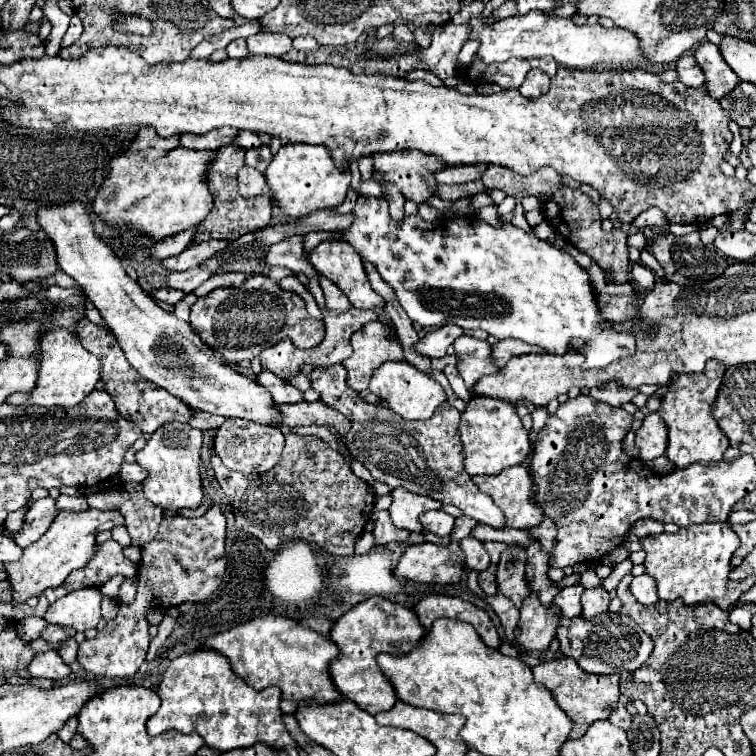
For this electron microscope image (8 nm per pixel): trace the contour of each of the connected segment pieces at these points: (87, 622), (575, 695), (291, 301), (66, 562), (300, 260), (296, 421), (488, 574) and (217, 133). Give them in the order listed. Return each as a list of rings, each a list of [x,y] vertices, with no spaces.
[[[99,588],[73,590],[51,604],[43,618],[51,624],[71,626],[77,632],[85,632],[95,628],[101,620],[101,598],[103,594]]]
[[[571,658],[543,662],[543,664],[533,666],[531,670],[533,670],[535,682],[543,684],[549,692],[553,692],[553,698],[559,704],[559,708],[563,712],[567,712],[567,716],[573,724],[569,738],[581,738],[587,732],[591,722],[605,720],[609,716],[609,708],[619,700],[619,694],[621,694],[619,692],[619,674],[611,674],[611,676],[587,674]]]
[[[261,274],[241,288],[215,288],[197,298],[191,308],[191,326],[207,346],[219,350],[227,364],[251,360],[265,346],[277,344],[283,338],[289,338],[301,350],[309,350],[319,346],[325,336],[325,324],[309,316],[303,298],[281,290],[279,284]]]
[[[59,510],[49,530],[33,544],[29,544],[23,550],[23,556],[19,562],[7,562],[5,570],[9,576],[9,582],[13,586],[13,598],[17,602],[25,602],[27,598],[43,592],[45,588],[57,588],[63,584],[63,580],[73,572],[79,570],[95,556],[95,548],[99,546],[97,534],[113,530],[115,526],[123,526],[123,516],[115,510]]]
[[[289,236],[273,244],[261,262],[265,266],[285,266],[293,272],[303,272],[307,278],[317,276],[315,268],[303,258],[303,236]]]
[[[299,402],[299,404],[281,404],[279,416],[283,416],[283,428],[295,428],[295,426],[335,426],[337,432],[343,436],[351,422],[335,412],[333,408],[327,408],[321,402]]]
[[[491,564],[485,572],[479,574],[479,586],[481,586],[481,590],[483,590],[485,594],[489,594],[489,596],[497,594],[497,584],[495,584],[495,564]]]
[[[219,128],[219,130],[211,130],[203,136],[195,136],[195,134],[183,134],[181,136],[181,146],[191,148],[191,150],[219,150],[221,146],[233,142],[237,136],[235,128]]]

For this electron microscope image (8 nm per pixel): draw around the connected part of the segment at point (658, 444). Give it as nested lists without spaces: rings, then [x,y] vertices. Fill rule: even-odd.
[[[653,412],[643,418],[641,428],[635,436],[635,446],[639,448],[641,460],[653,460],[665,454],[667,448],[667,424],[663,424],[663,418]]]

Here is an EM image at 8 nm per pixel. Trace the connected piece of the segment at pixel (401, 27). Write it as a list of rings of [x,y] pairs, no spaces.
[[[395,22],[395,30],[393,30],[393,40],[395,42],[399,42],[399,40],[403,40],[403,42],[415,42],[415,38],[413,38],[413,34],[411,34],[411,28],[405,24],[405,22]]]

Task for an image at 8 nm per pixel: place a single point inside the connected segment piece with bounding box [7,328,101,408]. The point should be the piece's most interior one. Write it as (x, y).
(67, 372)

